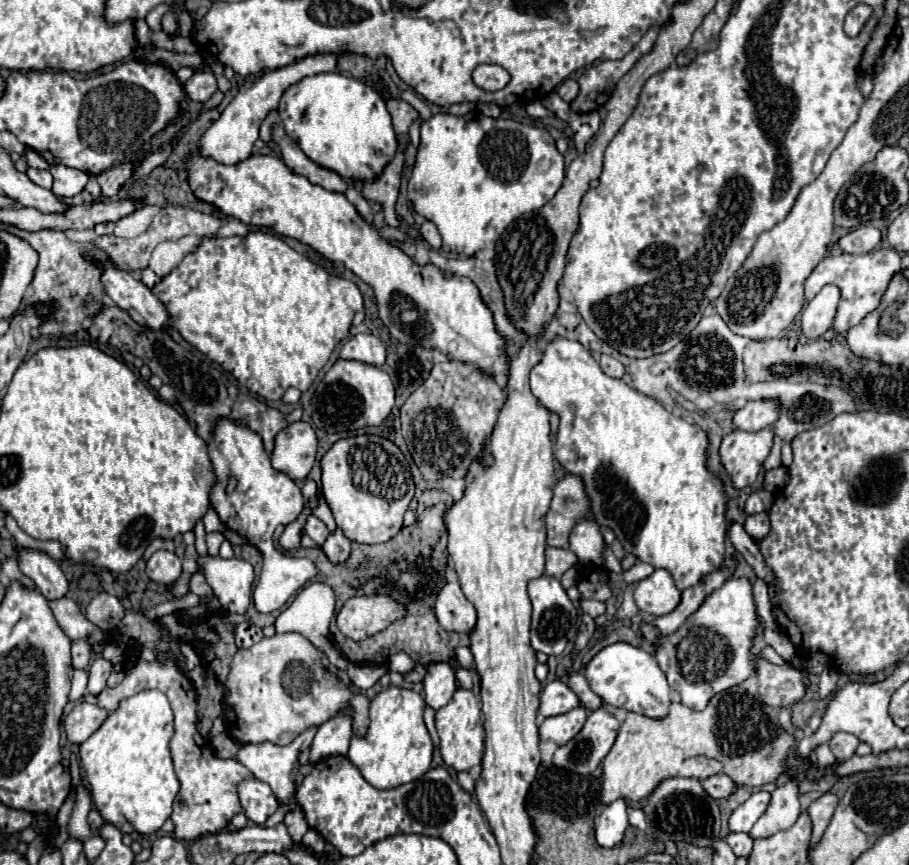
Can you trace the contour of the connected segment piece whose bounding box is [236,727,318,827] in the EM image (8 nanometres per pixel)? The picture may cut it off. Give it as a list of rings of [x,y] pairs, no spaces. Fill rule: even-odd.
[[[310,727],[309,729],[306,729],[304,733],[300,733],[300,737],[296,737],[290,745],[284,745],[284,747],[280,747],[280,745],[272,745],[272,743],[268,743],[268,741],[266,741],[264,745],[242,745],[242,747],[240,747],[236,759],[238,759],[238,761],[240,761],[240,763],[242,763],[242,765],[244,765],[244,767],[246,767],[246,769],[248,769],[258,781],[268,783],[270,789],[272,789],[272,793],[274,793],[274,797],[280,801],[278,811],[266,821],[268,827],[278,825],[278,823],[284,819],[284,815],[286,815],[288,811],[296,811],[296,809],[300,809],[300,805],[298,805],[298,801],[296,801],[298,759],[300,759],[302,749],[310,747],[310,743],[312,743],[316,731],[318,731],[318,727]]]

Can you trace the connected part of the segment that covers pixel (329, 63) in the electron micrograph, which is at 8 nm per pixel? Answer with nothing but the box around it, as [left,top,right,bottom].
[200,53,346,165]

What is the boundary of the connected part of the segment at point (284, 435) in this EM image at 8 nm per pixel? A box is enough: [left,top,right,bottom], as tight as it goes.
[272,423,316,481]

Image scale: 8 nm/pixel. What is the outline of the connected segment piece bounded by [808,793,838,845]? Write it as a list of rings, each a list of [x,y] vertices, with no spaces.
[[[824,793],[820,799],[816,799],[808,807],[808,813],[812,817],[812,825],[814,825],[810,845],[816,845],[816,841],[820,841],[820,837],[822,837],[824,829],[828,827],[828,821],[830,821],[836,805],[838,805],[838,797],[834,793]]]

